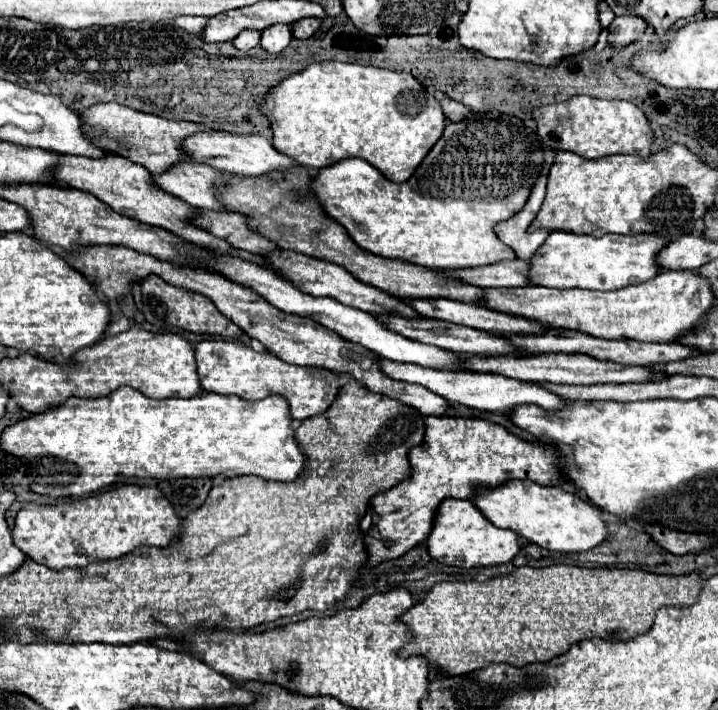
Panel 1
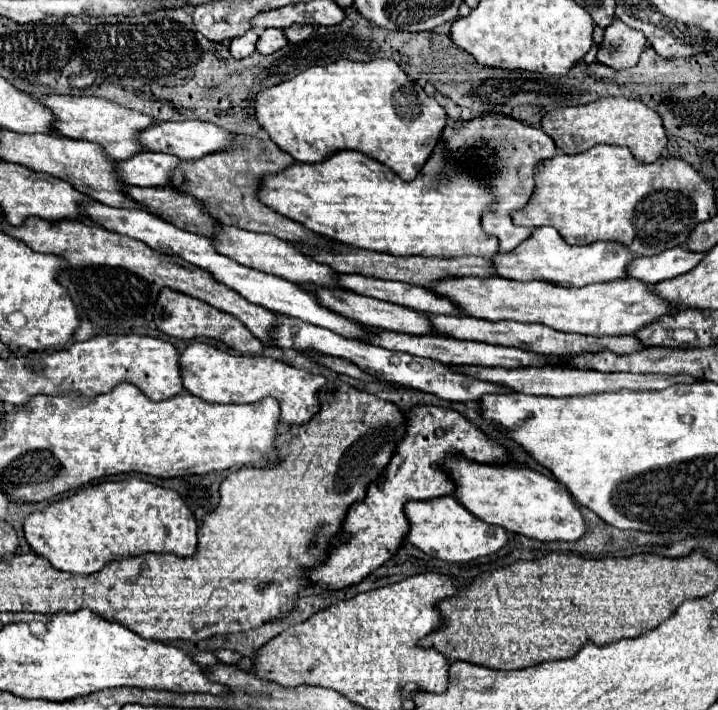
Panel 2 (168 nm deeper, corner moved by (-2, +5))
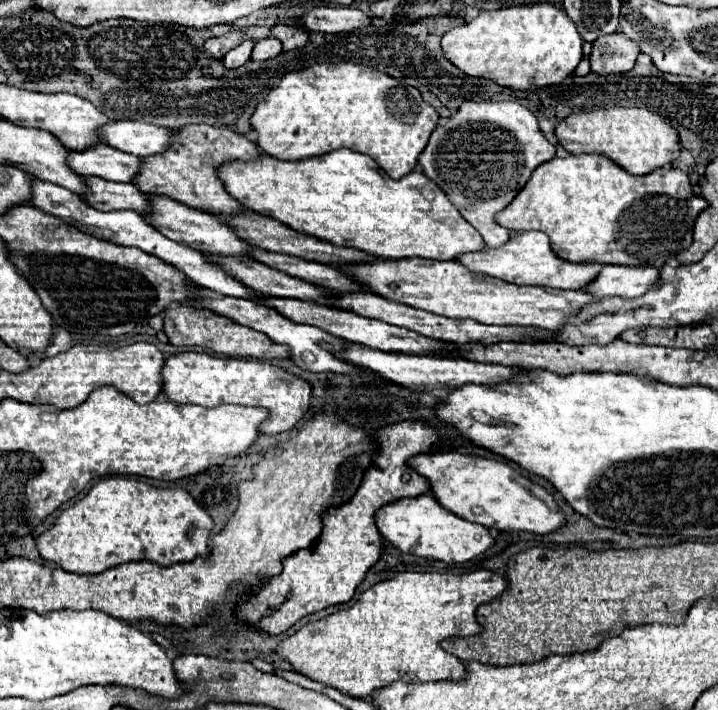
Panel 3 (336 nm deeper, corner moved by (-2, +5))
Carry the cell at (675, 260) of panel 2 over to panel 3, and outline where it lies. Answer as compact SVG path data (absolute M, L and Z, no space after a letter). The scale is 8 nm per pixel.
M604 265L604 271L596 277L596 283L590 283L586 291L594 295L620 295L620 297L638 297L644 291L650 291L660 281L660 269L656 267L628 267L628 265Z

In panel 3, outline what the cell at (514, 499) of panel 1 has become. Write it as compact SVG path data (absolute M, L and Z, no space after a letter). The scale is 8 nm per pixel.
M440 451L416 455L410 459L410 465L430 479L430 491L436 501L466 521L500 531L530 531L536 535L548 535L566 525L566 515L552 493L542 485L528 481L504 461Z

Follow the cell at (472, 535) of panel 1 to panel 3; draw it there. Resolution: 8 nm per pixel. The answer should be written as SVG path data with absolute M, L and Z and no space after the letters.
M432 495L398 499L376 513L376 523L384 539L388 539L402 553L412 553L418 557L432 557L444 563L464 563L494 545L492 535L486 527L470 523L452 511L440 507Z

